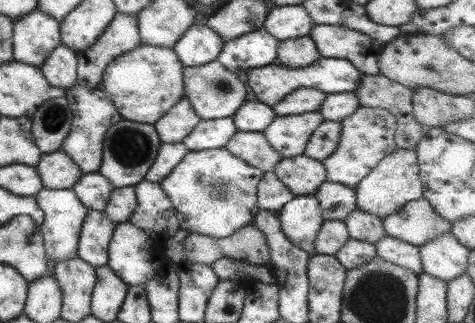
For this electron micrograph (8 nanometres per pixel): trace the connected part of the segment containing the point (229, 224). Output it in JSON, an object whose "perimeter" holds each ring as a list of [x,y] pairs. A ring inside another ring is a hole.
{"perimeter":[[[188,151],[183,160],[158,185],[169,198],[179,228],[191,233],[223,238],[251,223],[256,209],[257,183],[263,173],[229,151]]]}

